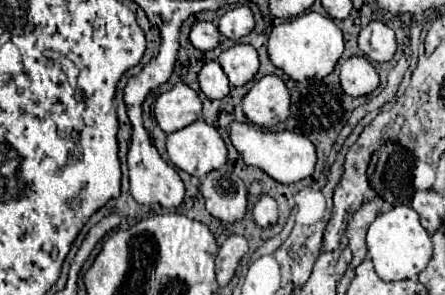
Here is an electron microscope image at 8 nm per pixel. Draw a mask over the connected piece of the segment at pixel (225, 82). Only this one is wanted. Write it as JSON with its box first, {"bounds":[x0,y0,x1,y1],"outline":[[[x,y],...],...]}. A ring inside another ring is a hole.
{"bounds":[199,61,229,99],"outline":[[[207,61],[199,71],[199,87],[209,99],[223,99],[229,93],[229,79],[217,61]]]}

